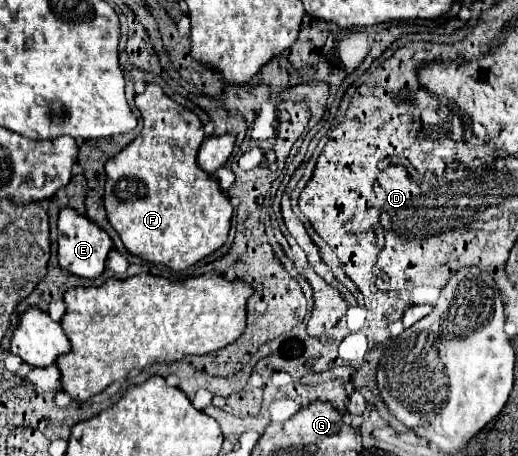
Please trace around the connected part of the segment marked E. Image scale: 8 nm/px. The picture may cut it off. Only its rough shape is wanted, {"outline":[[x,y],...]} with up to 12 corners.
{"outline":[[72,208],[60,210],[58,262],[80,278],[106,268],[112,238]]}

